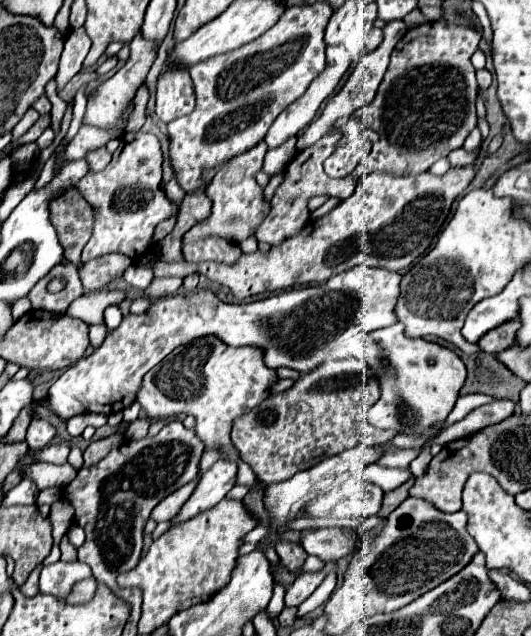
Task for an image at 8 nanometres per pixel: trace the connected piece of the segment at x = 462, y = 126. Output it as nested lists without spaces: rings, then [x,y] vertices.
[[[441,18],[411,28],[397,42],[381,90],[361,114],[365,128],[377,134],[371,150],[371,172],[421,174],[451,150],[463,146],[477,124],[475,96],[479,86],[471,56],[479,40],[481,34],[465,18]]]

